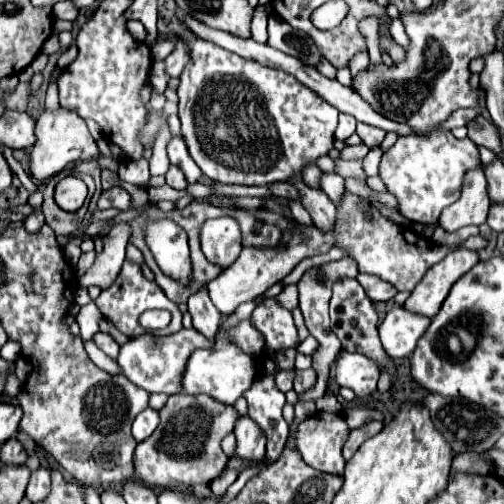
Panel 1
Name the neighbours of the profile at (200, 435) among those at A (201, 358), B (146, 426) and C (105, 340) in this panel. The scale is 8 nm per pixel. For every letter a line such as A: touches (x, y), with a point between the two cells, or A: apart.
A: touches (208, 395)
B: touches (153, 430)
C: apart

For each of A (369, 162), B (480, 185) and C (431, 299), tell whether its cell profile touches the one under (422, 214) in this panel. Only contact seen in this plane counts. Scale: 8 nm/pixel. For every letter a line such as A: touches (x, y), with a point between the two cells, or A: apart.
A: touches (378, 163)
B: touches (460, 191)
C: apart

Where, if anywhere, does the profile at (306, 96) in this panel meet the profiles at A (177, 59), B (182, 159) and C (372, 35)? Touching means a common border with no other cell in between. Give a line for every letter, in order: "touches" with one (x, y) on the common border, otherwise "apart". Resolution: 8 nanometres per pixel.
A: touches (188, 58)
B: touches (192, 157)
C: apart

